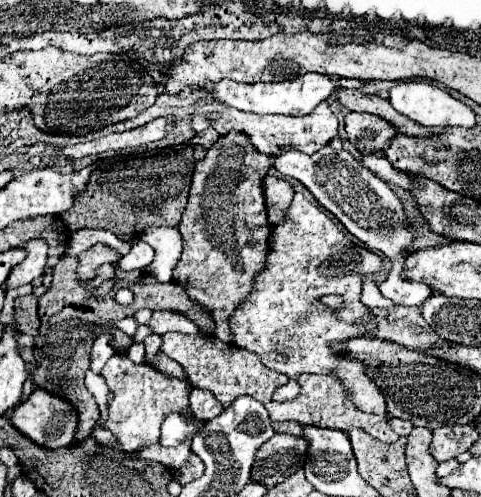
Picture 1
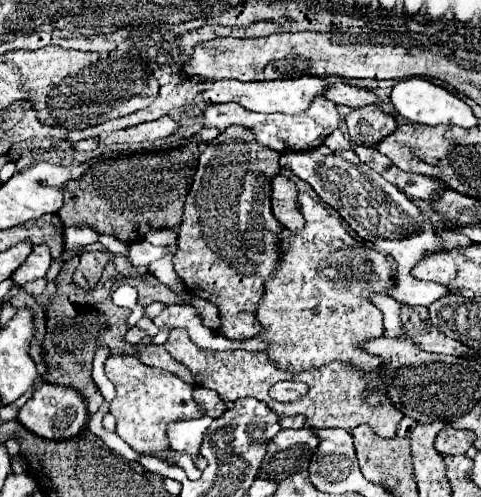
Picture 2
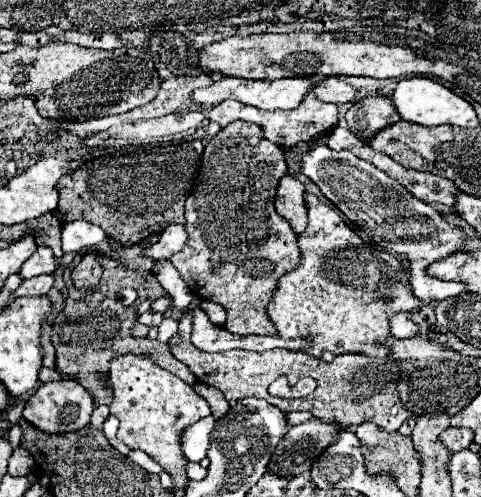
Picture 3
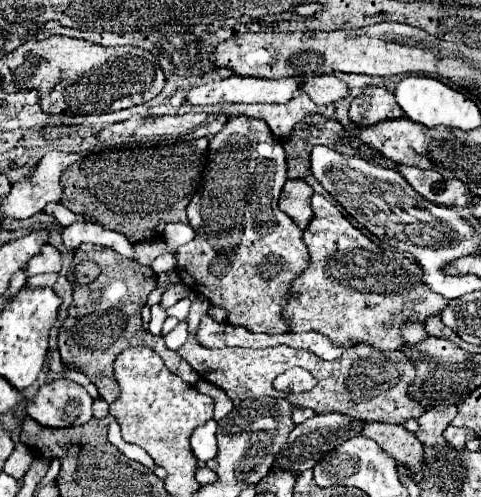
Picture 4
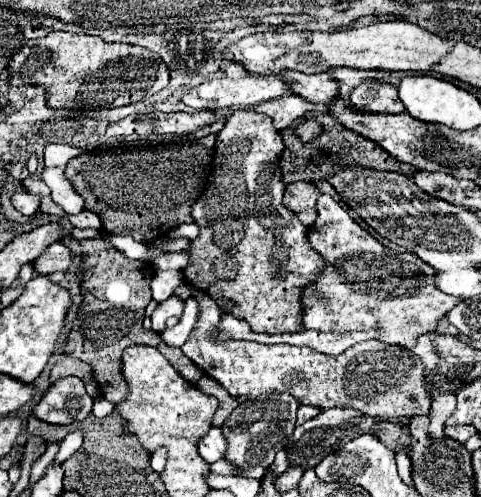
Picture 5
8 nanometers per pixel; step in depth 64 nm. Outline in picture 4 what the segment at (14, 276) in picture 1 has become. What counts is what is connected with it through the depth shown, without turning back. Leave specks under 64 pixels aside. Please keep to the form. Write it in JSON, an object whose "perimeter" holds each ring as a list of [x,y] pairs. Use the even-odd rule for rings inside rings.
{"perimeter":[[[44,244],[42,250],[28,260],[26,274],[34,276],[34,274],[44,274],[44,272],[58,272],[60,266],[62,266],[60,252],[52,244]]]}

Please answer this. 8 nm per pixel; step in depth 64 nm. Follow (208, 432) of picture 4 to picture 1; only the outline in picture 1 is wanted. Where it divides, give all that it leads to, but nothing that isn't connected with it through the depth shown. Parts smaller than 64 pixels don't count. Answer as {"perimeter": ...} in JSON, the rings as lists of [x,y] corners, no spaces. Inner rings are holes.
{"perimeter":[[[168,412],[160,428],[160,444],[164,447],[175,447],[188,436],[194,436],[196,432],[200,432],[202,426],[204,422],[200,420],[190,418],[188,422],[184,422],[178,412]]]}

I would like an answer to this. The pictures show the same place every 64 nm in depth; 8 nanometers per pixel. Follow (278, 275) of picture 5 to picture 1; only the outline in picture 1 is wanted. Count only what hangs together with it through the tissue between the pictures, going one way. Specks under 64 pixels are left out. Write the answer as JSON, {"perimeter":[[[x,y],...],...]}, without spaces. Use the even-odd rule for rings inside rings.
{"perimeter":[[[240,132],[220,136],[194,168],[188,204],[178,224],[184,250],[174,266],[174,282],[212,316],[216,322],[214,336],[222,342],[232,342],[228,316],[232,316],[236,304],[252,290],[252,280],[268,254],[266,240],[272,226],[266,218],[260,180],[266,176],[272,160],[272,156],[256,152]]]}

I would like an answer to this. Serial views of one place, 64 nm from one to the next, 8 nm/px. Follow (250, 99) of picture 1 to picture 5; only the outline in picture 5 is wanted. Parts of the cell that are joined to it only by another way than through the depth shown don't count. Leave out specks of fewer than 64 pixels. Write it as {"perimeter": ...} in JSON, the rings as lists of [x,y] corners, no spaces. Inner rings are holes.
{"perimeter":[[[256,76],[256,78],[218,78],[204,82],[182,96],[182,102],[194,110],[212,110],[240,106],[248,108],[264,100],[276,100],[288,94],[288,84],[278,76]]]}

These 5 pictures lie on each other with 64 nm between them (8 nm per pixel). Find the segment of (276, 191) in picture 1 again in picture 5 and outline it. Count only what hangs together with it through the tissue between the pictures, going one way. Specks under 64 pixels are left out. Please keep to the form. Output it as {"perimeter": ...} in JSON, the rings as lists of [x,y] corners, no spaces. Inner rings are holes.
{"perimeter":[[[292,182],[286,184],[282,204],[308,228],[316,220],[316,196],[320,196],[320,190],[312,182]]]}

